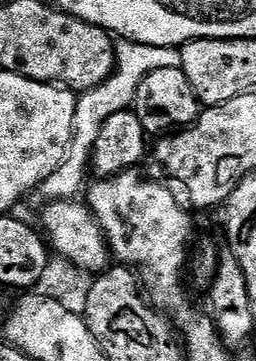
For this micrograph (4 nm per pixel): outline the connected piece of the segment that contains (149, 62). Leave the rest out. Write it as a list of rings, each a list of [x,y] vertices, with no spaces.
[[[123,38],[121,42],[119,42],[116,46],[116,65],[114,66],[114,72],[110,74],[108,79],[101,83],[100,85],[96,85],[96,89],[88,89],[87,91],[81,92],[78,95],[78,104],[76,105],[76,117],[72,121],[72,141],[68,145],[68,153],[64,157],[64,161],[60,165],[60,169],[56,169],[56,173],[52,173],[52,177],[48,177],[46,180],[39,185],[38,190],[36,192],[37,198],[42,198],[42,201],[74,201],[79,198],[78,195],[83,194],[84,188],[87,186],[88,178],[86,179],[86,171],[91,170],[92,160],[94,158],[94,146],[96,145],[96,136],[100,134],[100,125],[104,125],[104,121],[108,121],[108,117],[112,117],[112,113],[120,113],[121,111],[129,111],[134,106],[134,98],[136,97],[136,93],[140,89],[140,81],[144,81],[144,77],[148,77],[148,73],[156,73],[156,69],[176,69],[177,67],[181,67],[182,65],[182,53],[179,48],[176,47],[161,47],[160,45],[140,45],[139,43],[133,43],[131,39]]]

